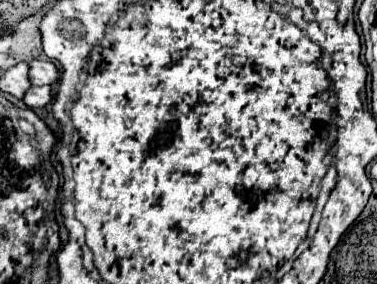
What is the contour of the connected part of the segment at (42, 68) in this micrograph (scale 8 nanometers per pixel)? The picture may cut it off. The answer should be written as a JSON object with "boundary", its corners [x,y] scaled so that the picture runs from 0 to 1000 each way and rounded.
{"boundary":[[[117,211],[80,218],[80,289],[90,303],[117,303],[117,296],[138,303],[154,289],[154,268],[159,268],[159,254],[143,232],[143,218],[133,218],[133,211],[127,218],[117,218]]]}

